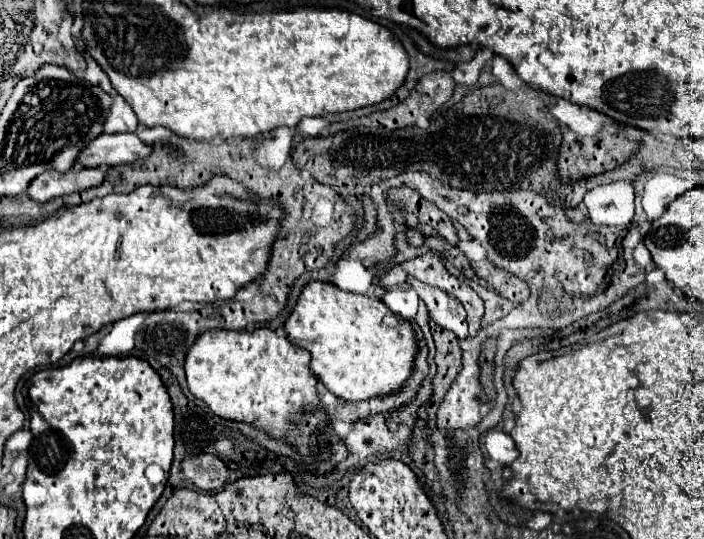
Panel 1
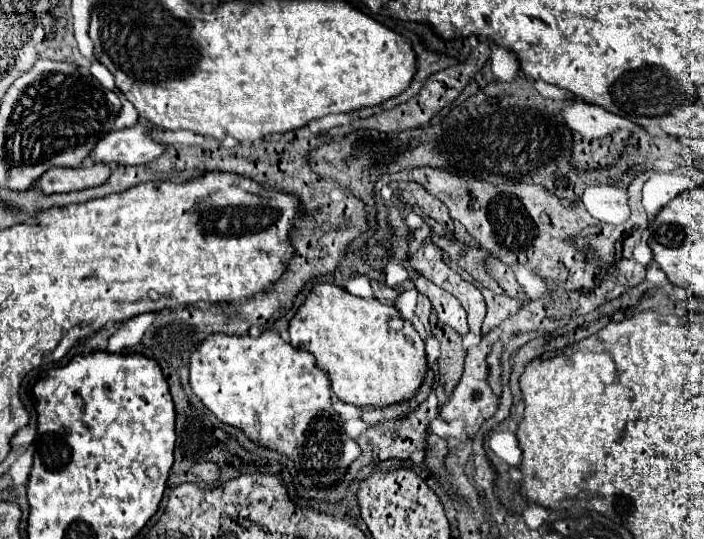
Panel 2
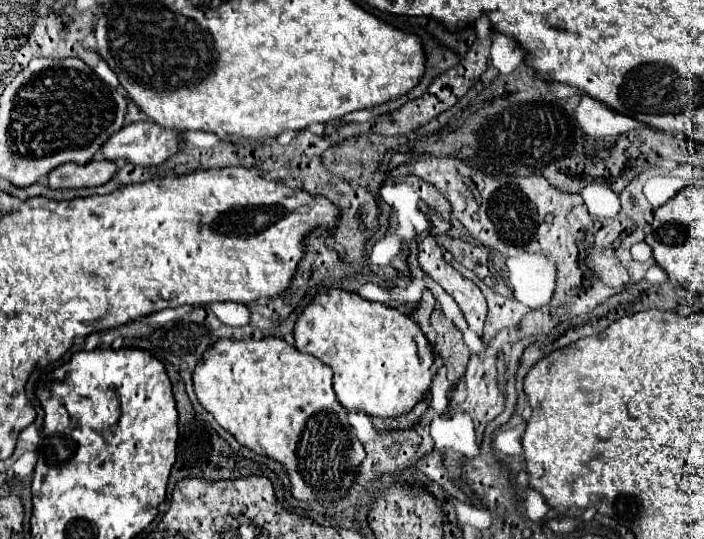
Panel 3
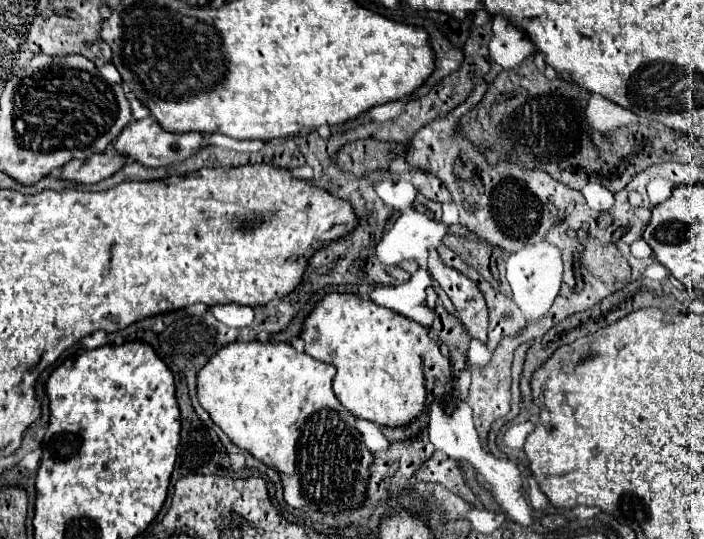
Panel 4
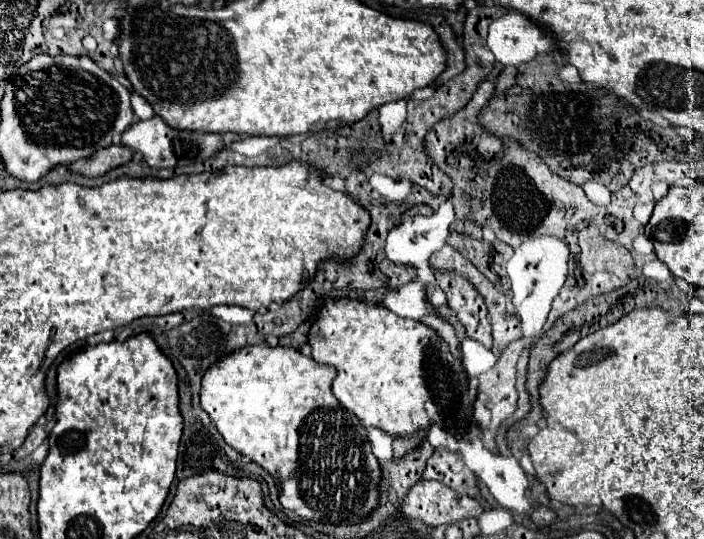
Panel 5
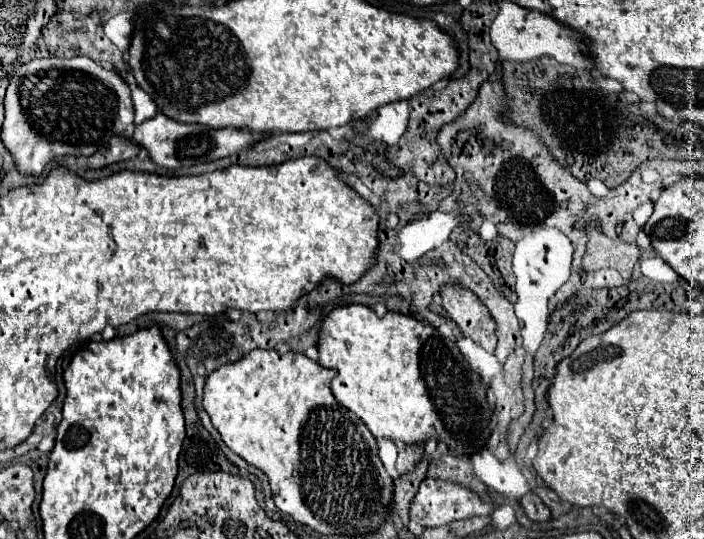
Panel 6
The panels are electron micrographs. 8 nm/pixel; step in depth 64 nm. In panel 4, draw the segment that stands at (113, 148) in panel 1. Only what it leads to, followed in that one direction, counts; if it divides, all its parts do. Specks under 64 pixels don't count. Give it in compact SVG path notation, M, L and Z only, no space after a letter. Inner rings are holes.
M144 118L144 120L134 120L120 132L120 136L110 144L116 154L126 156L128 160L140 162L144 166L168 166L168 164L180 164L184 162L190 154L200 150L204 146L202 136L198 132L166 132L160 128L160 124L154 118Z

